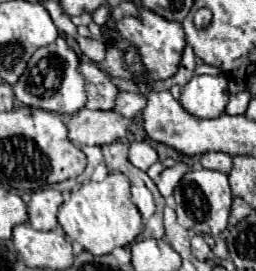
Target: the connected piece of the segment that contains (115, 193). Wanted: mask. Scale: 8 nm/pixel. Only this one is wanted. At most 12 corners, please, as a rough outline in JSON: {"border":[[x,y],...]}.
{"border":[[129,179],[85,181],[59,207],[65,235],[93,255],[143,231]]}

